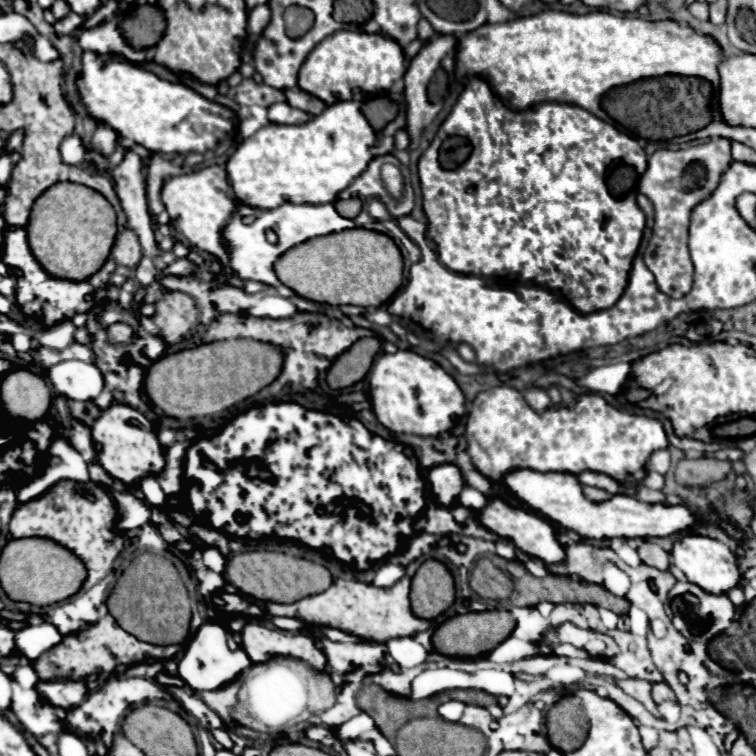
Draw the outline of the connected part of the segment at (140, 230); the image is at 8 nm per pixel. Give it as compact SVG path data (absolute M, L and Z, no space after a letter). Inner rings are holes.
M128 150L124 160L112 170L112 178L116 184L122 210L128 216L128 226L138 234L144 256L152 260L158 258L160 250L154 240L152 218L146 202L146 178L142 158L134 150Z

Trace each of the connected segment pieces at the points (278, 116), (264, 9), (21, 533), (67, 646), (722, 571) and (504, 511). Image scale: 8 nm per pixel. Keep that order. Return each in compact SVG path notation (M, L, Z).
M278 102L270 106L268 118L274 124L304 124L310 120L310 116L298 108L292 108L288 102Z
M268 4L252 8L252 12L248 12L248 32L260 36L262 30L266 28L268 20L270 20L270 8L268 8Z
M62 480L54 484L48 492L20 504L14 510L10 520L10 534L12 538L28 536L52 538L58 544L72 550L88 568L88 580L80 590L86 592L114 570L114 560L120 556L124 548L122 534L116 530L116 518L118 510L114 498L102 484L96 482L80 484L72 480Z
M106 614L96 624L92 624L92 628L64 636L60 644L56 644L48 652L44 652L44 656L34 660L32 666L36 668L36 672L42 680L82 680L90 674L114 672L120 664L128 666L132 662L146 662L146 660L152 660L152 658L168 660L168 658L178 656L180 650L182 650L180 644L158 646L158 644L148 644L148 642L142 642L142 640L136 640L136 636L124 632L116 624L112 614Z
M688 534L688 536L682 536L674 542L674 546L672 546L672 564L676 568L680 568L692 584L700 586L702 590L706 590L710 594L726 594L740 580L736 556L730 552L730 548L724 546L718 540L698 536L698 534Z
M492 498L488 502L488 506L480 512L476 512L476 518L478 522L488 528L490 532L514 542L522 552L530 554L530 556L536 556L540 560L544 560L546 564L552 564L552 562L560 562L564 560L564 548L562 544L556 540L556 530L552 528L550 522L546 522L544 518L540 518L538 514L534 512L526 512L522 508L516 508L516 506L510 506L508 502L500 500L500 498Z

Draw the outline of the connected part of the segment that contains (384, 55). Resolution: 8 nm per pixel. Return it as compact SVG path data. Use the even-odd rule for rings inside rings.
M338 30L308 54L298 74L298 86L326 104L336 104L340 100L372 98L376 92L390 90L394 82L402 80L404 72L406 56L396 40L364 30Z

